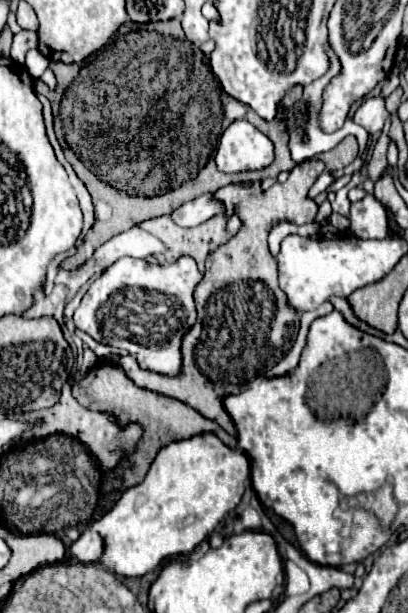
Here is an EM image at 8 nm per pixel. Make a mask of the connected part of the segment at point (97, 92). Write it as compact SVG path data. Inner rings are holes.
M169 20L169 22L149 22L149 24L127 24L127 26L129 32L113 38L113 42L107 44L101 52L97 52L95 58L83 68L79 64L51 62L51 70L55 72L59 82L57 90L49 92L55 116L55 134L61 142L61 148L69 164L77 166L77 176L87 186L95 206L95 222L87 230L85 240L77 248L77 252L63 260L61 268L65 270L81 266L95 252L97 246L101 246L115 234L125 232L143 220L171 214L173 210L165 210L165 190L179 186L181 182L185 182L185 178L193 178L193 174L201 170L201 166L209 160L209 156L213 156L213 150L217 148L217 138L221 136L223 108L221 108L219 82L211 74L205 58L203 62L201 58L199 60L195 58L195 50L191 48L193 44L185 40L179 22ZM127 194L161 194L161 196L141 198Z

